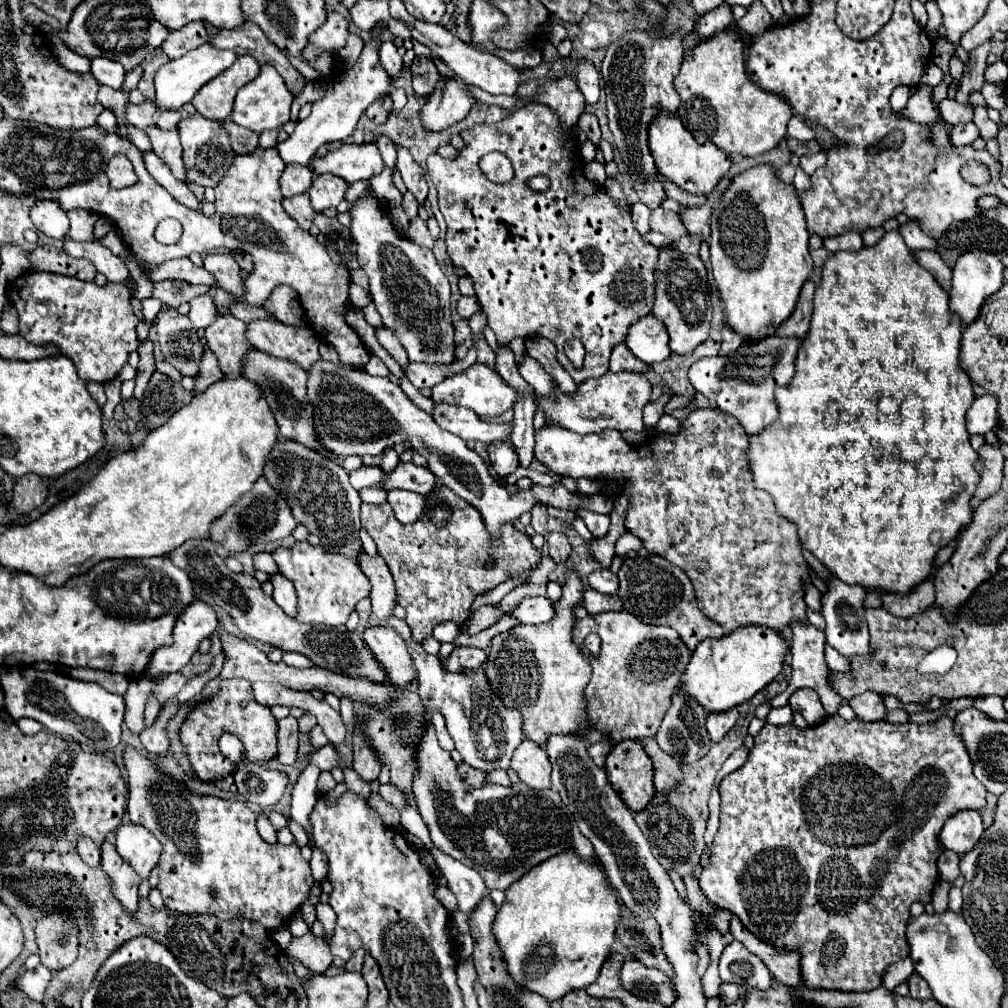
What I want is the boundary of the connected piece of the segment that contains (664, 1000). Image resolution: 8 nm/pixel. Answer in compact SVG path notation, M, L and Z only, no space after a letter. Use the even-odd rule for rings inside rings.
M625 961L619 975L623 987L647 1001L657 1001L665 1007L671 1007L675 995L671 989L669 977L659 969L649 969L639 961Z

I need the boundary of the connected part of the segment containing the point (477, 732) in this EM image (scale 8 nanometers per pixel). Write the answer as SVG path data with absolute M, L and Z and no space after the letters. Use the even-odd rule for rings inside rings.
M391 615L389 627L399 631L399 635L405 639L419 675L419 695L423 699L423 705L429 711L439 709L445 715L447 729L463 761L485 773L491 773L493 769L507 771L513 751L523 741L523 729L521 729L523 719L519 711L507 709L501 701L497 701L487 683L485 669L477 671L467 669L465 673L445 673L438 664L438 656L428 654L421 645L411 641L411 631L405 619L397 619L395 615Z

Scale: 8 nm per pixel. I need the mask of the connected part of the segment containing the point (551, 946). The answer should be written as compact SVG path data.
M565 851L563 855L539 863L505 891L505 901L493 921L493 937L501 947L501 957L505 957L513 981L525 991L539 993L551 1003L569 991L587 989L597 979L615 941L617 919L619 901L615 889L605 879L605 871L593 861L581 861L573 851Z

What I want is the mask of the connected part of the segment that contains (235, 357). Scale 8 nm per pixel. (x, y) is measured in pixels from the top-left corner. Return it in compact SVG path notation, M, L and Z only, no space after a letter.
M219 315L215 323L205 329L205 339L225 375L239 373L241 361L251 347L245 339L245 327L247 325L233 315Z

